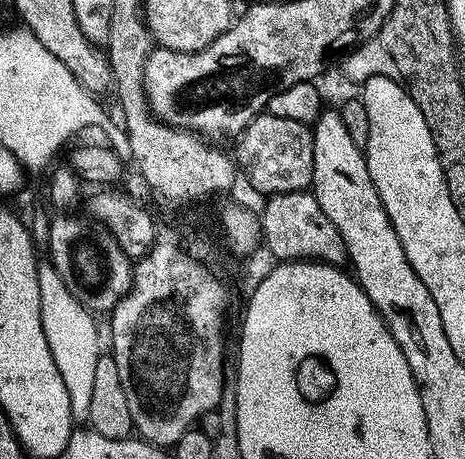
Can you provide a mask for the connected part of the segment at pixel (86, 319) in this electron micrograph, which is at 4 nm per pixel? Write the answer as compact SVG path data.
M39 262L38 280L40 281L40 317L44 325L44 337L48 337L48 349L52 349L56 369L60 369L60 377L64 377L64 389L68 389L75 420L89 420L92 392L96 381L96 365L104 353L103 332L102 335L98 332L96 321L98 319L73 295L53 263Z

